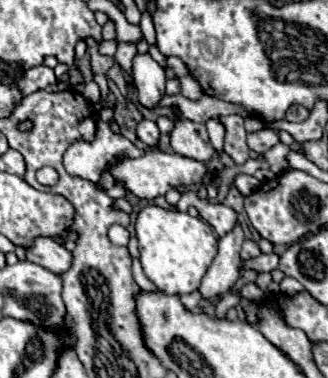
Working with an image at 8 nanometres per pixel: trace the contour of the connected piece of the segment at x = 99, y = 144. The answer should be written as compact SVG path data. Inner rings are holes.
M98 122L96 124L96 136L92 142L76 140L64 152L64 168L70 176L90 180L92 184L96 184L96 188L106 192L110 198L122 198L126 194L126 190L122 186L114 184L110 190L106 190L100 184L100 172L104 170L104 166L116 154L122 154L122 152L126 152L128 156L142 156L142 150L138 150L128 138L110 130L108 124Z

